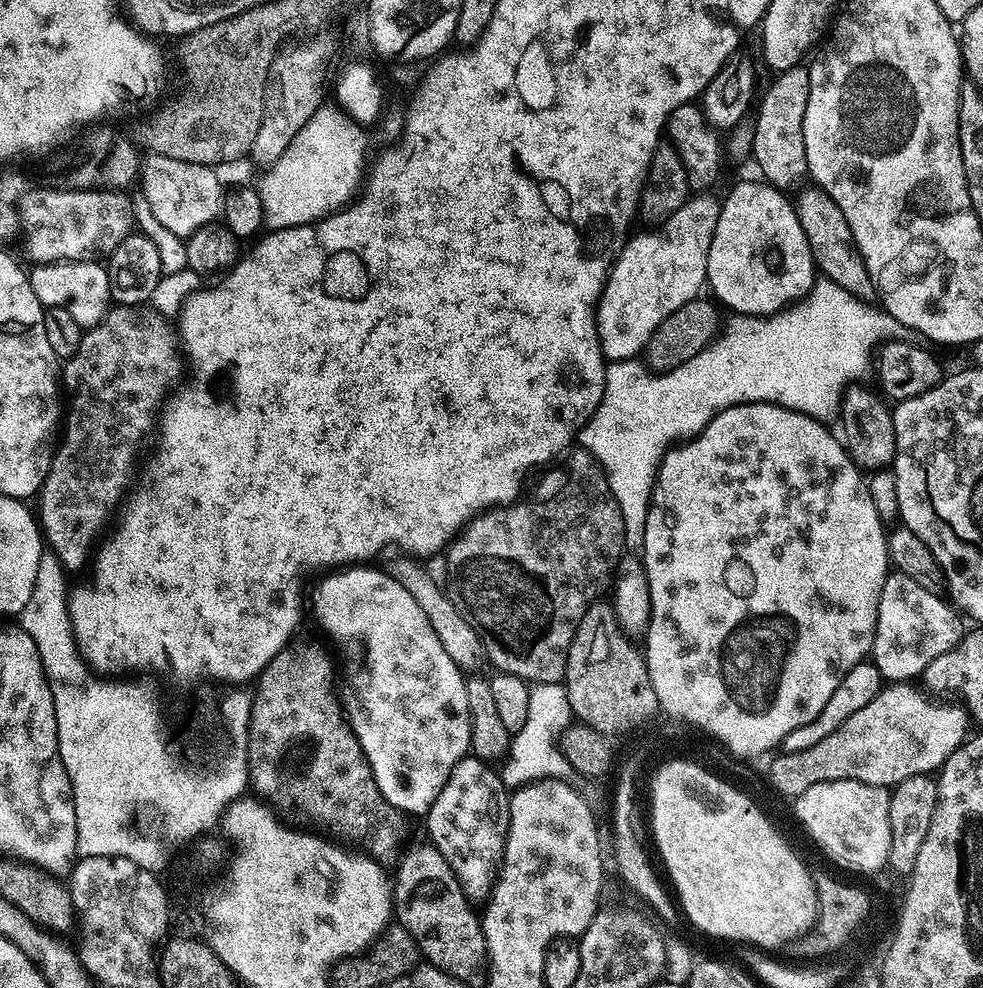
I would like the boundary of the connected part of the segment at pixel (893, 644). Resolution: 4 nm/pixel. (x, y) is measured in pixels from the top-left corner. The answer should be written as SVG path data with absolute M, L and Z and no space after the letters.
M891 571L879 595L871 661L878 666L881 679L889 683L911 681L912 677L923 675L926 666L938 658L938 654L958 647L966 635L963 623L961 613L943 595L926 590L900 571Z

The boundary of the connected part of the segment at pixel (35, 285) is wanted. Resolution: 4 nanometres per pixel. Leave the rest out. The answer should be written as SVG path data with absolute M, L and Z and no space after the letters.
M60 260L50 264L36 264L28 272L28 281L45 308L65 308L74 314L74 322L87 330L100 323L113 303L108 281L108 269L103 263L87 260Z

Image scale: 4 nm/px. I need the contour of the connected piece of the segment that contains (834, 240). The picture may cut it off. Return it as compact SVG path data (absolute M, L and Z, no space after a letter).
M809 186L794 196L794 207L798 222L802 222L802 234L806 234L806 242L810 242L812 259L815 260L817 269L827 279L838 282L861 300L875 301L876 287L862 262L862 254L856 249L854 234L850 234L850 226L846 226L842 210L838 210L838 202L834 202L834 198L830 198L830 194L826 194L821 188Z

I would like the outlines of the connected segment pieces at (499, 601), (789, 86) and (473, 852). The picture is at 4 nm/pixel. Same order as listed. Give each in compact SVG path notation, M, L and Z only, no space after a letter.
M582 446L569 447L548 470L549 472L533 486L529 496L521 495L511 504L489 508L487 512L480 513L460 529L458 535L446 548L446 553L448 552L448 556L446 555L446 577L448 576L446 591L450 602L454 602L458 614L462 614L462 618L466 618L466 622L470 622L470 626L474 626L474 630L482 638L484 649L488 655L487 663L493 664L493 669L503 670L527 680L529 685L559 684L563 681L564 667L568 661L568 651L574 642L574 634L588 607L597 603L599 596L596 595L604 587L605 591L613 583L614 573L622 559L622 553L625 551L623 548L626 547L622 510L618 510L618 502L610 490L602 466L585 448Z
M803 63L795 64L785 72L771 77L772 85L760 100L760 109L754 120L751 159L760 167L759 175L767 183L781 190L788 187L801 175L807 173L806 146L802 138L802 122L806 118L806 98L810 98L810 78Z
M471 754L459 760L452 767L450 778L446 786L438 794L438 798L430 806L426 817L428 823L428 836L431 843L446 858L450 870L456 875L464 896L469 902L487 901L492 895L492 886L496 883L500 871L500 862L504 858L504 843L508 837L508 797L509 789L506 787L501 773L495 767L489 766L485 761L479 760Z

